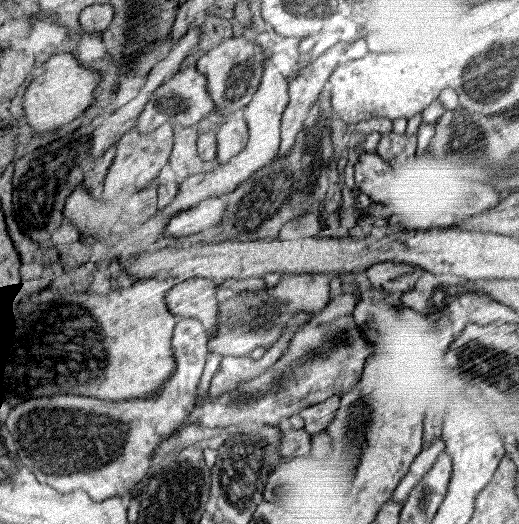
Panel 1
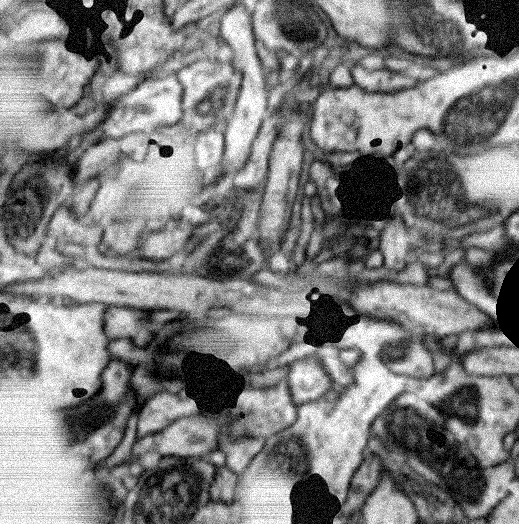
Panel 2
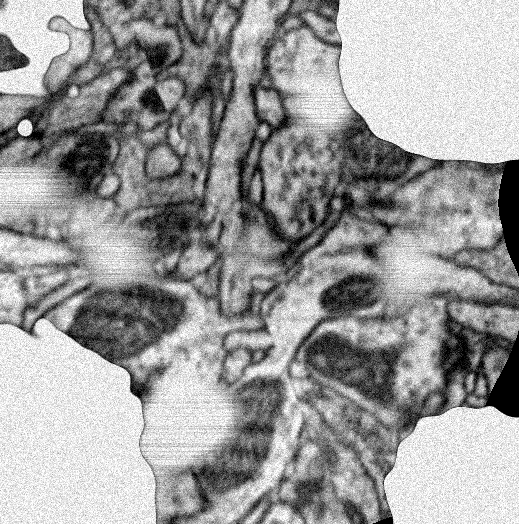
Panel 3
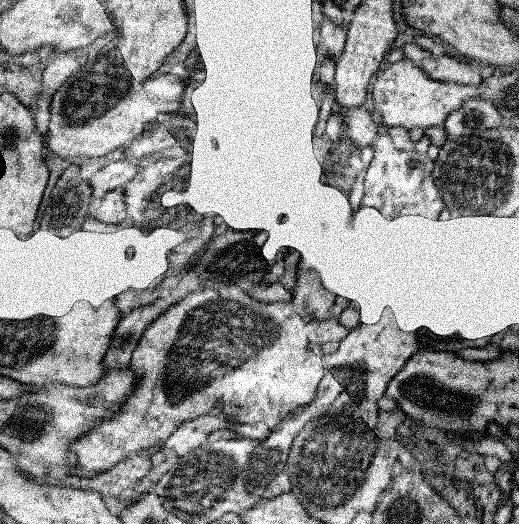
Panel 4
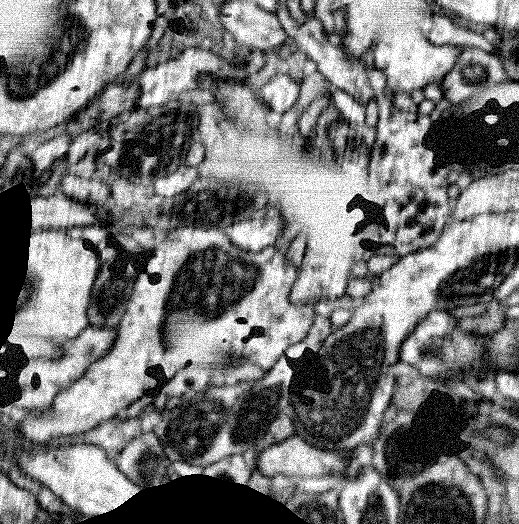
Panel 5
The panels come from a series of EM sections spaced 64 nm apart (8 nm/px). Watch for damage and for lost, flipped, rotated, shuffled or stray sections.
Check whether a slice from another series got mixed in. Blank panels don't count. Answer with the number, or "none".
none

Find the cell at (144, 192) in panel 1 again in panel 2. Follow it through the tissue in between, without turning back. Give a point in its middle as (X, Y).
(122, 239)

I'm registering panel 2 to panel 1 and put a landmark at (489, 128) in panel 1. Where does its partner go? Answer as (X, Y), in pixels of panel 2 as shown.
(462, 178)

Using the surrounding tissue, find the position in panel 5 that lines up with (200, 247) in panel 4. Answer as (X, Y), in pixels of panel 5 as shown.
(186, 193)

